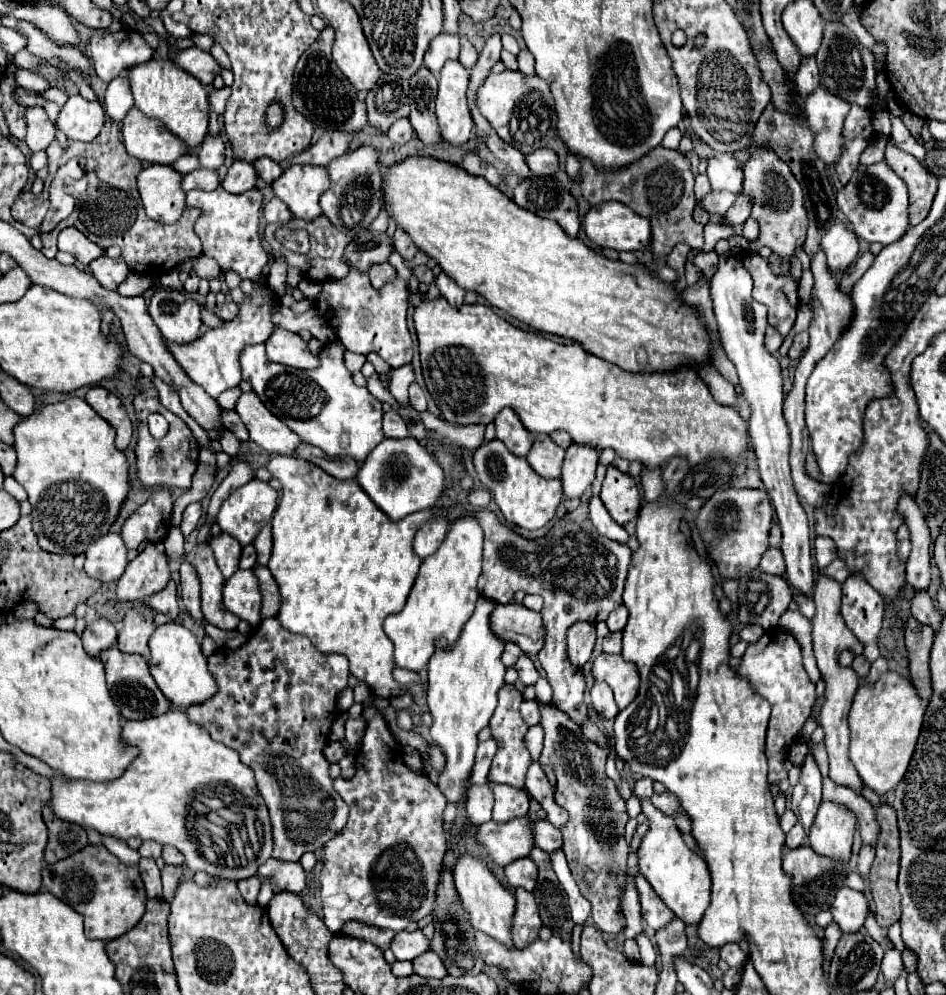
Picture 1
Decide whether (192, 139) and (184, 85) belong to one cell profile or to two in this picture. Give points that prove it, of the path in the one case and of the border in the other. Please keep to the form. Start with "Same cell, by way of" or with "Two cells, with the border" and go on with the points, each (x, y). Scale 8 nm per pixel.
Same cell, by way of (192, 128), (173, 115)

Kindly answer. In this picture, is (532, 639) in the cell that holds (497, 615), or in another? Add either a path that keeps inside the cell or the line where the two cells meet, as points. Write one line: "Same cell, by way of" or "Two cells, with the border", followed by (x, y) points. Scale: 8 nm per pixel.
Same cell, by way of (521, 630)

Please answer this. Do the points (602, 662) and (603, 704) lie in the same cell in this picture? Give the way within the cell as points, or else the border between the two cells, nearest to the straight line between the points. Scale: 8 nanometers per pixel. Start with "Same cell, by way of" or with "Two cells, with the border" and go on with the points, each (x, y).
Two cells, with the border (595, 682), (605, 683), (611, 689), (611, 692), (613, 692), (616, 705), (618, 706), (618, 709), (621, 710)

